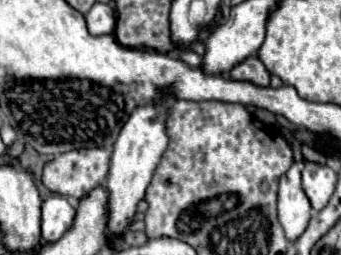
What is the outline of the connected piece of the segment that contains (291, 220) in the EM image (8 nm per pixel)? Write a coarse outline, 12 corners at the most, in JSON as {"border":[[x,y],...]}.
{"border":[[304,161],[280,177],[278,217],[288,239],[308,227],[310,201],[302,189]]}

